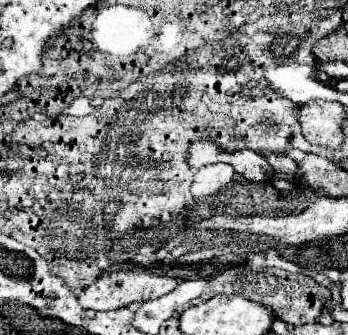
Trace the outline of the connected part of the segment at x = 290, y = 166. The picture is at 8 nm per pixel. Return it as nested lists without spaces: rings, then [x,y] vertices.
[[[262,153],[262,155],[268,157],[274,171],[280,171],[280,173],[294,173],[296,171],[296,163],[288,155],[272,155],[272,153]]]

